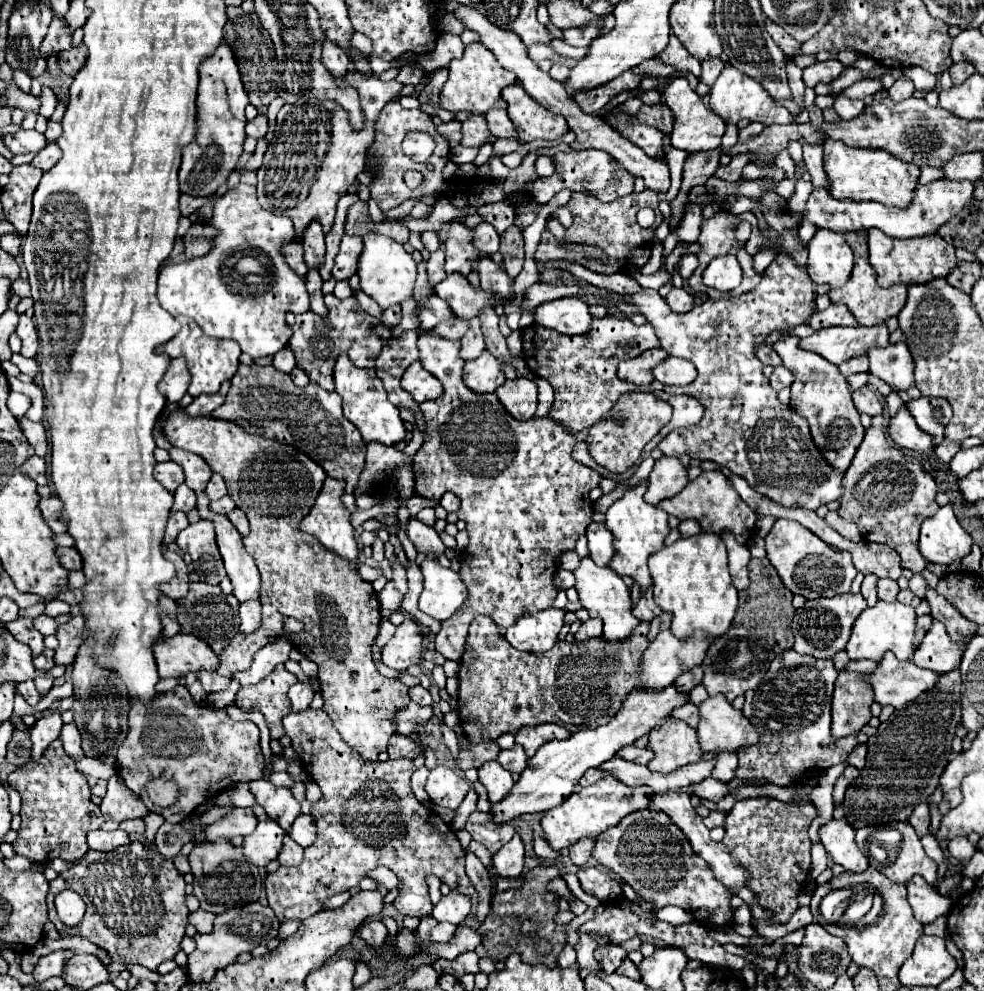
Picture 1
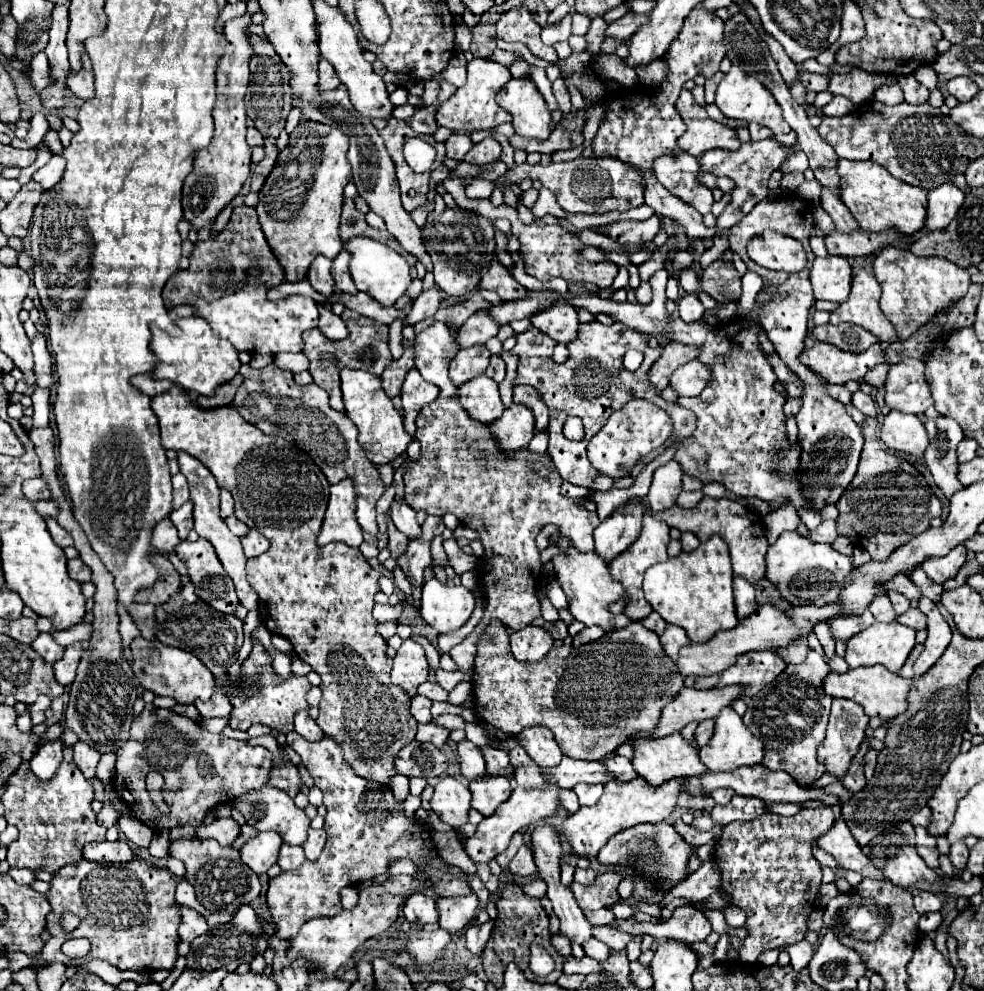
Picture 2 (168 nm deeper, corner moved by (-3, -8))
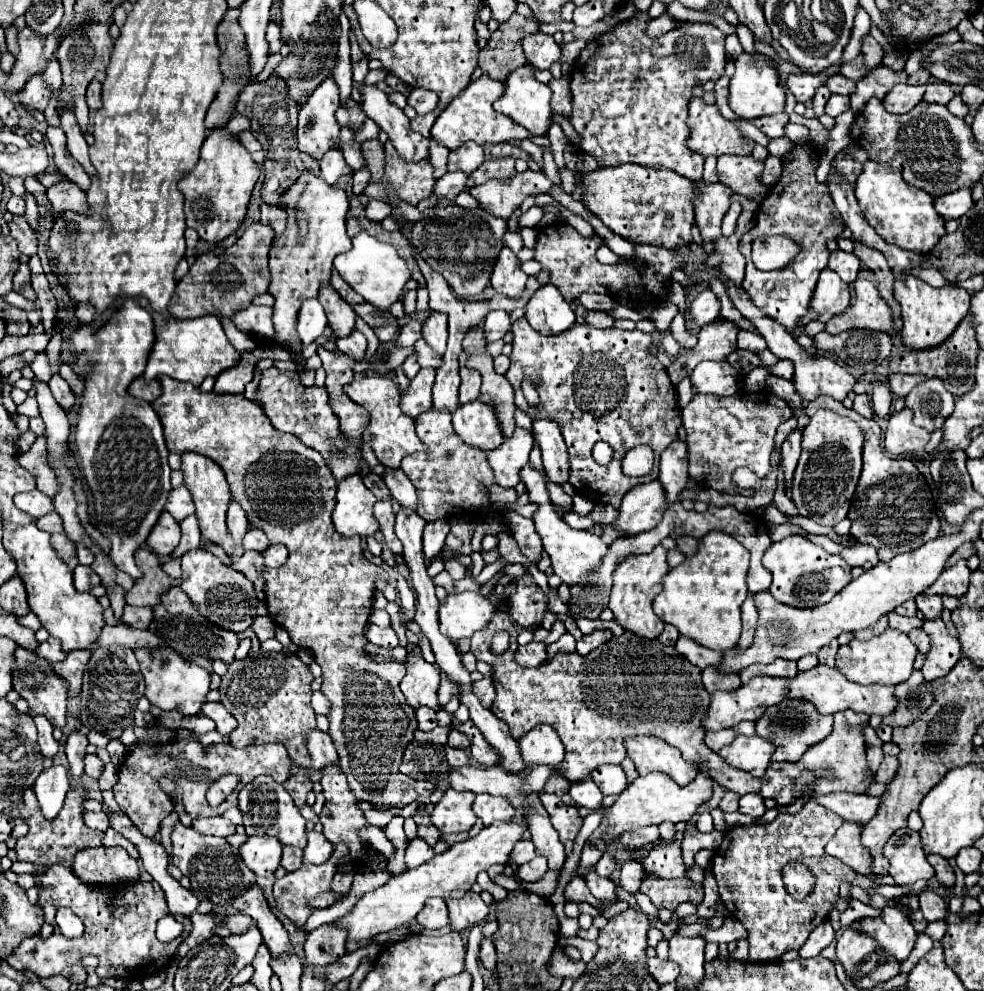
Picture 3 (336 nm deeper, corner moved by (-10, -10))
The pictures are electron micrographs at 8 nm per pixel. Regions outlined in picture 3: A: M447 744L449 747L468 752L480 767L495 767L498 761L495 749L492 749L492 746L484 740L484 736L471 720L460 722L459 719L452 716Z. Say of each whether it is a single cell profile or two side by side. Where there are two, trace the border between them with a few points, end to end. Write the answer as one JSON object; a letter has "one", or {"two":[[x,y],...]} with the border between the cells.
{"A":{"two":[[451,728],[459,730],[467,738],[470,743],[468,751]]}}

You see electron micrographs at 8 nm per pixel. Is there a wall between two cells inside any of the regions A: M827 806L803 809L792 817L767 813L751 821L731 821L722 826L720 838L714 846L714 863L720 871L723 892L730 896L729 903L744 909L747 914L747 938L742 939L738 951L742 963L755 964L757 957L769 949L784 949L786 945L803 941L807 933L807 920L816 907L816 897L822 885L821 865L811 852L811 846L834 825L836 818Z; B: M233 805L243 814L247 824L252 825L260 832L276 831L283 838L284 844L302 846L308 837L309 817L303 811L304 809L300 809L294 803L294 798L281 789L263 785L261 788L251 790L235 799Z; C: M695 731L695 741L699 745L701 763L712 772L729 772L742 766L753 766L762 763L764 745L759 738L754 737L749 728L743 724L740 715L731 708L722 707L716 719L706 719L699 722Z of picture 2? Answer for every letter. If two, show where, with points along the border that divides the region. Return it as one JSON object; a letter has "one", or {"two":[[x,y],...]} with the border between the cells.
{"A":"one","B":"one","C":{"two":[[714,719],[710,739],[699,748]]}}

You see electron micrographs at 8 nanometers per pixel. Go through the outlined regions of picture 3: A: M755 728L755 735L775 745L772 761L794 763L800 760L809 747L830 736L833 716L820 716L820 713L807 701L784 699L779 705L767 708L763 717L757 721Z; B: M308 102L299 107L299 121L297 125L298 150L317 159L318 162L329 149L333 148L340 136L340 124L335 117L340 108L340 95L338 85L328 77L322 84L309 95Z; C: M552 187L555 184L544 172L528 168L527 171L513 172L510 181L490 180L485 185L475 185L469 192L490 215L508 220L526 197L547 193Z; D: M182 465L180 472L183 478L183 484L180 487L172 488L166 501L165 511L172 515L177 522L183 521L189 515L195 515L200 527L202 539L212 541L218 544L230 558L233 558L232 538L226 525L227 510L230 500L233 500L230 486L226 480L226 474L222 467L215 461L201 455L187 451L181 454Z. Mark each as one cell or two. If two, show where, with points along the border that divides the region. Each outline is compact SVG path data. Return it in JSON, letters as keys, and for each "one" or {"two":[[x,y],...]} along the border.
{"A":"one","B":"one","C":"one","D":{"two":[[183,483],[191,495],[195,513]]}}

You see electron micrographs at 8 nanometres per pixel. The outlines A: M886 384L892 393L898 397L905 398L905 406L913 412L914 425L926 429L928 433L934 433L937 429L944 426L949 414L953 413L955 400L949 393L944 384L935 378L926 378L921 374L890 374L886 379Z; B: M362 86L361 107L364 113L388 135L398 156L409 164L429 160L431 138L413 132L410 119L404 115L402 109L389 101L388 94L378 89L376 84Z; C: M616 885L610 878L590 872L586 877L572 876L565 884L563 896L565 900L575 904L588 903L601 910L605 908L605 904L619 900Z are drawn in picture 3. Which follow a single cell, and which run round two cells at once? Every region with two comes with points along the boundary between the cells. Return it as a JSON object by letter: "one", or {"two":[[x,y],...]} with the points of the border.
{"A":{"two":[[927,378],[917,384],[904,397]]},"B":"one","C":{"two":[[584,877],[584,883],[588,890],[604,904]]}}

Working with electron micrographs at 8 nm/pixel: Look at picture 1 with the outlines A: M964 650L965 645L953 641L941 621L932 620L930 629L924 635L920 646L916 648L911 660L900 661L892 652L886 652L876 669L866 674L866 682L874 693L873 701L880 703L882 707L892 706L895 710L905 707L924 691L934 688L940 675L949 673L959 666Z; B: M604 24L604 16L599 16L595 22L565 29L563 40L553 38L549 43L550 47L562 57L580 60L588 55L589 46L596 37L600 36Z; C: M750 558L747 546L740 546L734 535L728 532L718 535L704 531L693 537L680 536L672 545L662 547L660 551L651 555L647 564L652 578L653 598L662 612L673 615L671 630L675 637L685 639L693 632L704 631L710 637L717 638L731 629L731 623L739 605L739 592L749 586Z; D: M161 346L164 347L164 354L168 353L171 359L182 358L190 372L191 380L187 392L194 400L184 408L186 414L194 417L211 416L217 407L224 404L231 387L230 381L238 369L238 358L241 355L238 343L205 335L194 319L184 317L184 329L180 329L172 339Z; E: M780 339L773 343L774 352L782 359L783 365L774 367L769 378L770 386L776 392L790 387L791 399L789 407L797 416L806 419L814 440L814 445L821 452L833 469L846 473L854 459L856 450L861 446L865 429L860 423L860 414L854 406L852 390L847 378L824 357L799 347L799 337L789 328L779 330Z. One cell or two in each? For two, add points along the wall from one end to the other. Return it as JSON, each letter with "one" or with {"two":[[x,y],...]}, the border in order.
{"A":{"two":[[910,660],[922,668],[929,668],[940,674]]},"B":{"two":[[563,41],[576,47],[588,48]]},"C":{"two":[[721,535],[728,557],[728,572],[731,582],[738,592]]},"D":{"two":[[229,381],[226,380],[213,393],[200,394],[194,398]]},"E":{"two":[[783,364],[793,376],[791,386]]}}

